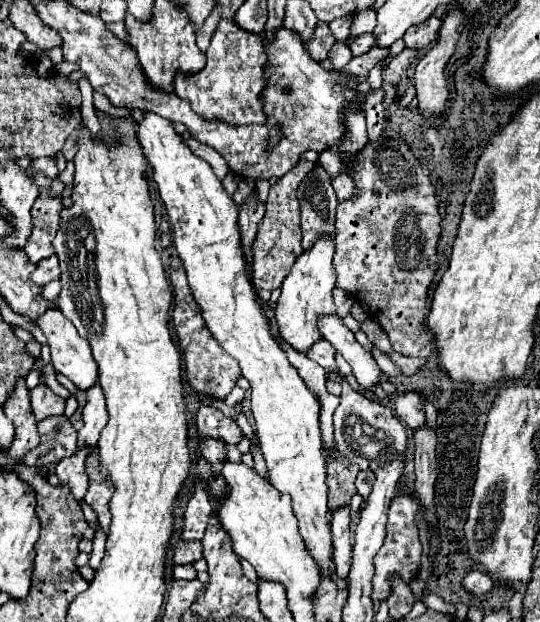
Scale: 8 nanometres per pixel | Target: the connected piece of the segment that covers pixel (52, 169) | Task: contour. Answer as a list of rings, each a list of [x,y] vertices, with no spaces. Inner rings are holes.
[[[37,158],[37,160],[33,160],[33,162],[31,162],[31,168],[33,168],[33,170],[43,172],[43,174],[45,174],[45,176],[49,176],[49,178],[55,178],[55,176],[59,174],[59,170],[57,170],[57,166],[55,166],[55,160],[53,160],[53,158]]]

